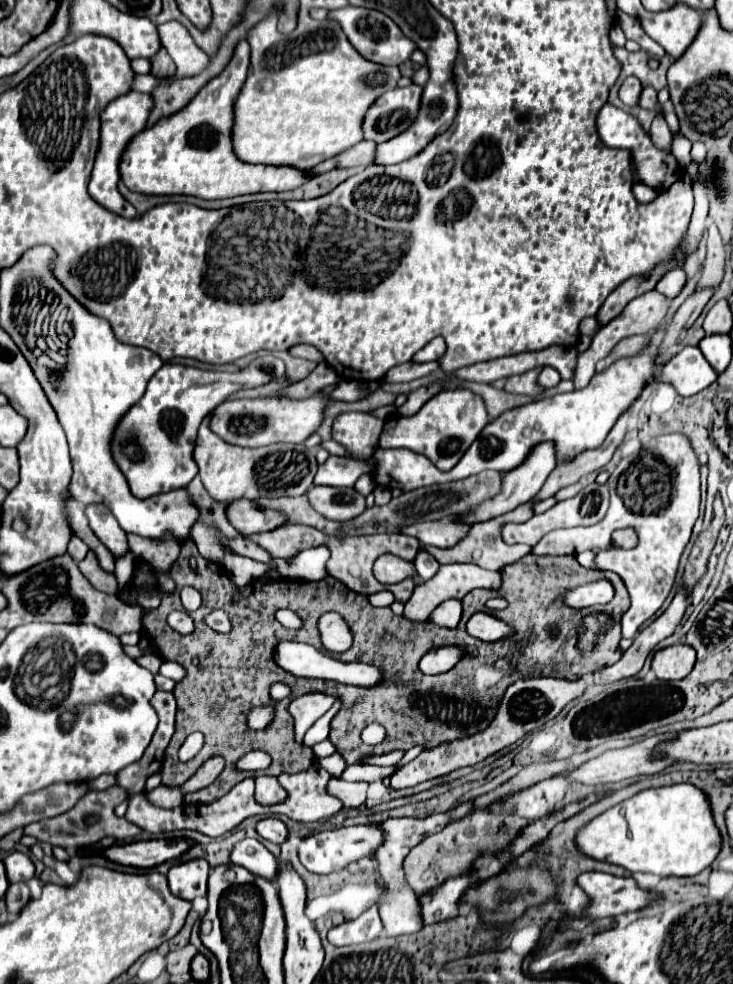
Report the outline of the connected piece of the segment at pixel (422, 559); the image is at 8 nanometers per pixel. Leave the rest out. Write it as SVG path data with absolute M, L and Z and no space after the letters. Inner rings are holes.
M419 552L417 558L415 558L415 568L417 568L417 572L419 572L419 576L421 576L423 580L429 580L429 578L433 578L433 576L437 574L439 562L437 562L431 554Z

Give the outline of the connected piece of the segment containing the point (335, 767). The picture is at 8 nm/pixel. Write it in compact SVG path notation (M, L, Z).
M335 752L333 756L323 758L323 760L321 760L321 766L323 766L333 778L339 778L339 776L343 774L343 770L347 768L347 762L343 760L343 756L341 756L339 752Z

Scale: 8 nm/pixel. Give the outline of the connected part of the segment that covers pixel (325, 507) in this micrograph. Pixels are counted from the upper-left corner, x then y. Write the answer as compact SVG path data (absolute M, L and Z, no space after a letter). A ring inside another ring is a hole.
M315 486L307 492L307 496L313 508L329 520L345 522L365 512L365 496L361 496L355 488Z

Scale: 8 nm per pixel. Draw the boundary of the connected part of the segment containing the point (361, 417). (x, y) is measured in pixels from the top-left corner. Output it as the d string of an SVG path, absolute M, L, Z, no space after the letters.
M345 412L335 418L333 440L343 444L355 458L369 458L377 448L381 428L383 422L373 414Z

